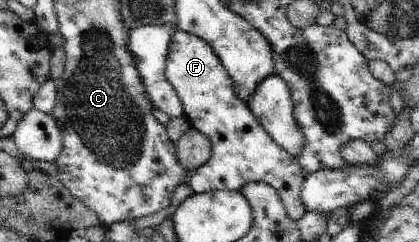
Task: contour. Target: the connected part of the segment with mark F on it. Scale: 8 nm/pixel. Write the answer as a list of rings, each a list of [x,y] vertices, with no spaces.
[[[176,29],[169,43],[166,77],[181,99],[183,115],[189,119],[191,126],[205,134],[212,144],[212,155],[208,161],[187,178],[187,183],[192,186],[194,192],[201,194],[212,190],[239,191],[247,183],[265,183],[273,187],[281,197],[286,208],[286,215],[298,221],[306,213],[305,205],[301,200],[301,189],[309,174],[301,168],[294,156],[291,156],[269,136],[269,133],[253,116],[249,106],[237,96],[231,77],[223,68],[213,48],[202,38]]]

